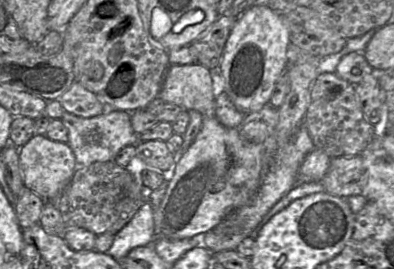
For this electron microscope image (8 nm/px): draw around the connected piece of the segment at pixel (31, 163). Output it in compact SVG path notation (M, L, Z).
M35 135L19 149L24 185L44 201L57 200L71 182L78 164L68 143L53 141L46 135Z

